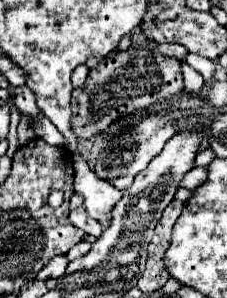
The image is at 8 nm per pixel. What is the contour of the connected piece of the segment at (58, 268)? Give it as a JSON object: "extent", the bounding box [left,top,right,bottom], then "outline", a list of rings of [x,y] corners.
{"extent":[37,255,67,281],"outline":[[[63,255],[63,257],[53,257],[41,271],[39,271],[39,275],[37,275],[37,279],[41,279],[41,281],[45,281],[45,279],[49,279],[49,277],[61,277],[63,273],[65,273],[65,267],[67,267],[67,257]]]}

